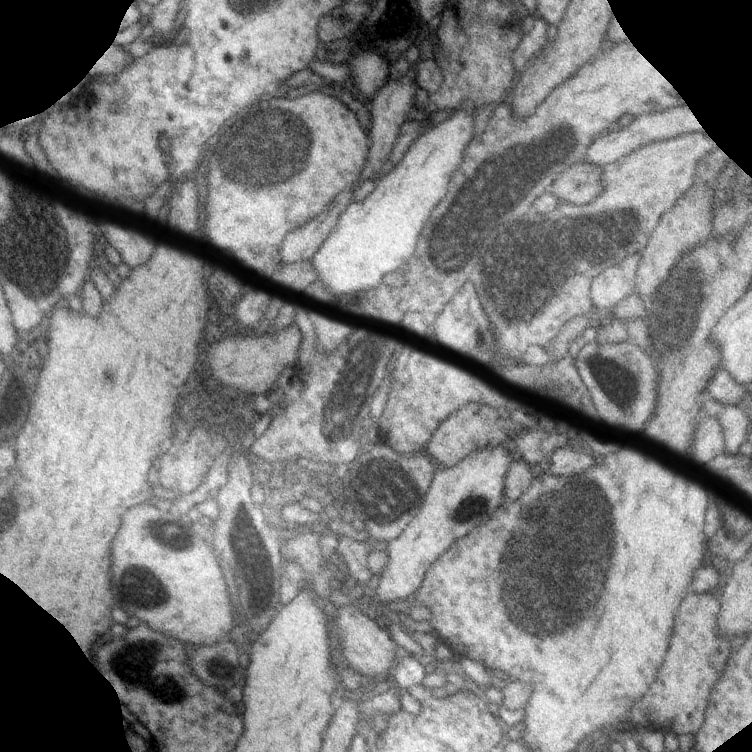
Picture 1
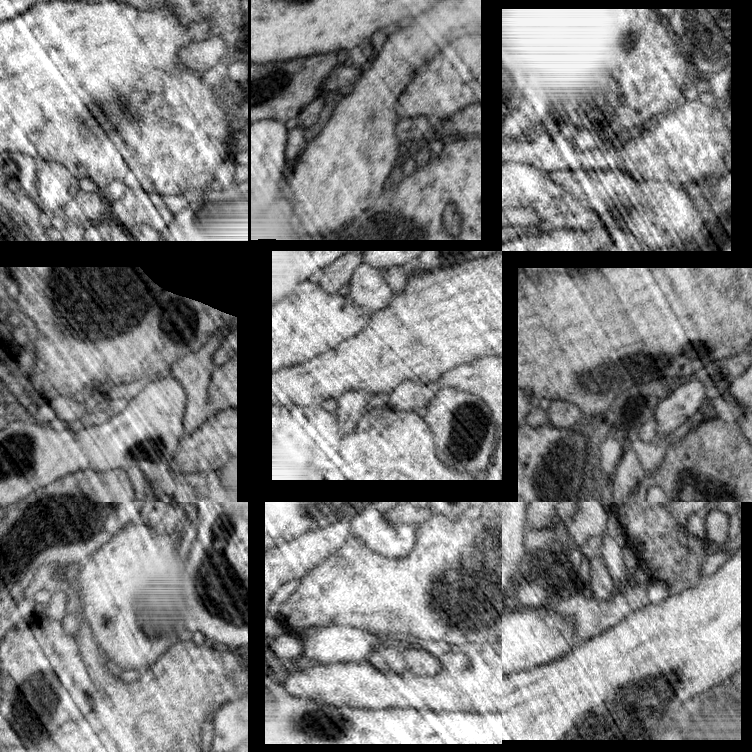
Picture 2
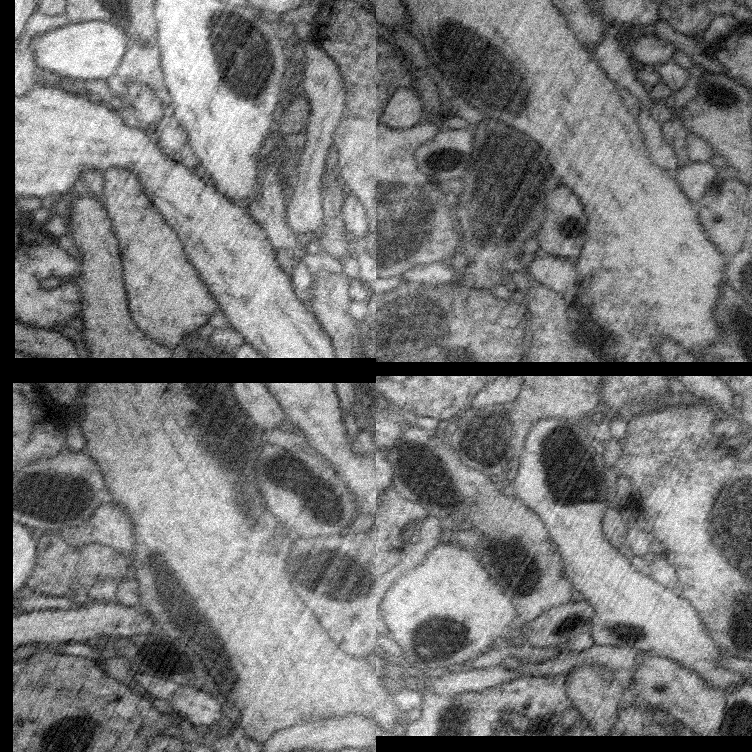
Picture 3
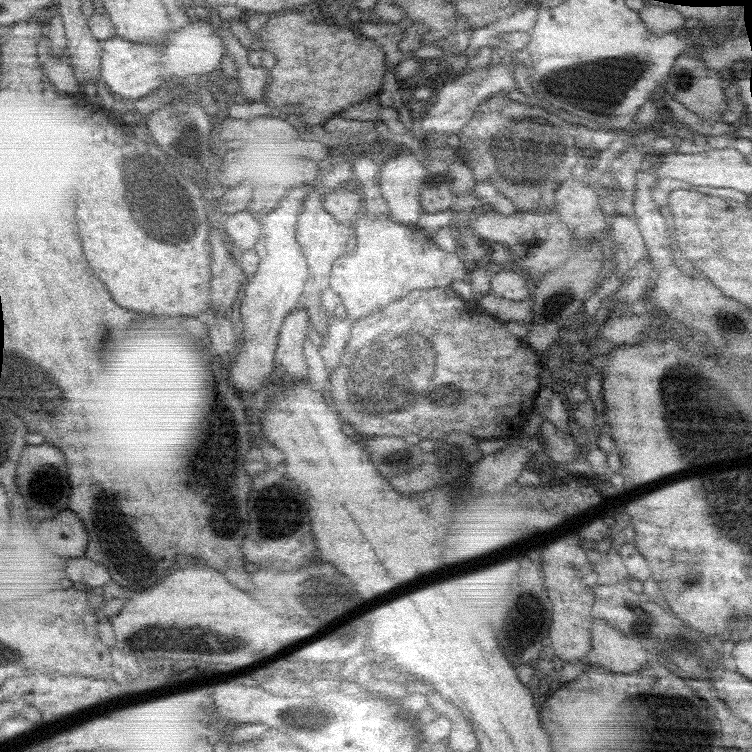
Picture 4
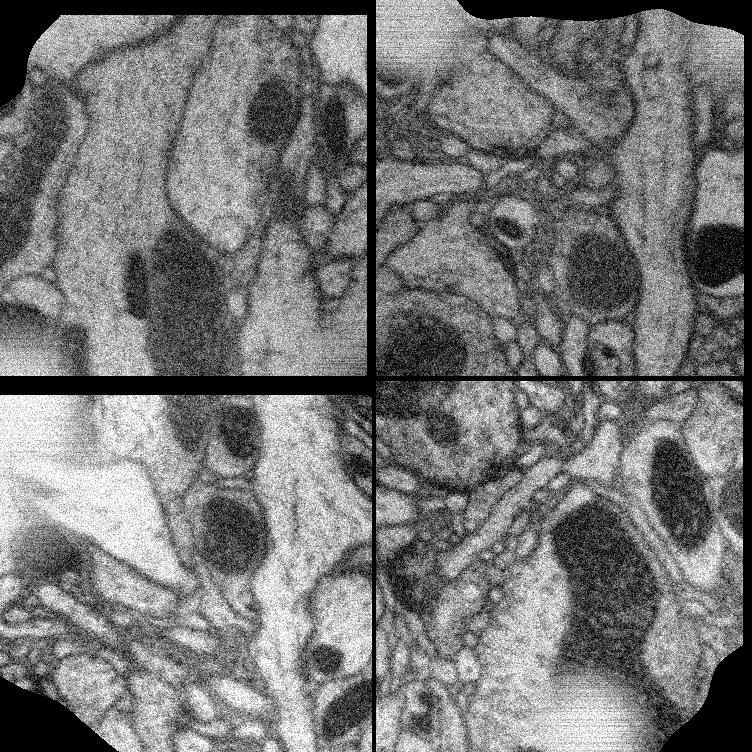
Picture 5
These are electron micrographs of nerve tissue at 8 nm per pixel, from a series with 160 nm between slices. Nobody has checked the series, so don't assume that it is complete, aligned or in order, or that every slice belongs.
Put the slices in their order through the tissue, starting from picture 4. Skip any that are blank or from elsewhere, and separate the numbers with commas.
4, 5, 3, 2, 1

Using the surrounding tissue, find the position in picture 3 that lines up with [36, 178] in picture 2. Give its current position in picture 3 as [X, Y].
[563, 257]

